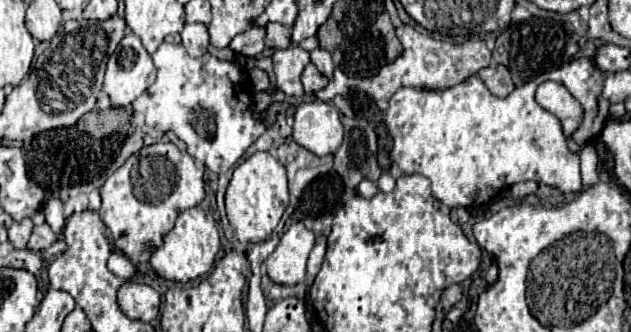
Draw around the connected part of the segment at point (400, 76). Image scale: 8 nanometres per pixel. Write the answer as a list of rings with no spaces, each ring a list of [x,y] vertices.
[[[406,24],[396,28],[396,34],[398,34],[398,40],[404,46],[404,54],[396,62],[384,66],[374,78],[358,80],[358,78],[346,76],[339,66],[342,61],[342,52],[339,50],[333,52],[332,59],[335,64],[335,70],[328,85],[315,94],[317,99],[328,102],[337,95],[347,94],[347,91],[351,88],[360,88],[360,90],[368,92],[376,100],[380,110],[386,110],[390,96],[400,86],[444,90],[444,88],[456,86],[458,82],[464,82],[468,76],[476,74],[480,68],[486,68],[490,64],[490,50],[486,48],[486,44],[478,36],[471,36],[464,44],[450,44],[445,39],[436,40],[430,38],[428,34],[420,34],[412,26],[406,26]]]

